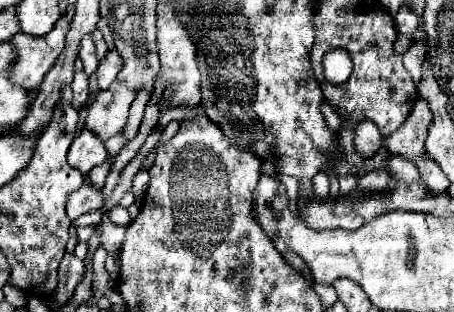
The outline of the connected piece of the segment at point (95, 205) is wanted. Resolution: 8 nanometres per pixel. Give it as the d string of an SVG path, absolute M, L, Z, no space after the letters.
M85 180L83 186L75 190L67 200L67 216L71 220L77 220L81 214L101 210L101 208L103 208L103 192L91 186L89 180Z

